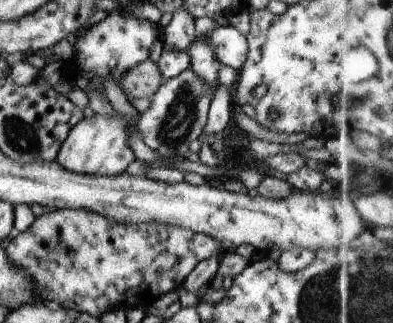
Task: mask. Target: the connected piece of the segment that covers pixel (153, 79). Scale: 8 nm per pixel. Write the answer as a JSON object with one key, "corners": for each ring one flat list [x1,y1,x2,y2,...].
{"corners":[[148,58,130,69,128,74,123,75,118,84,128,100,147,98,150,101,159,91,162,81,164,77,161,75,158,64]]}

